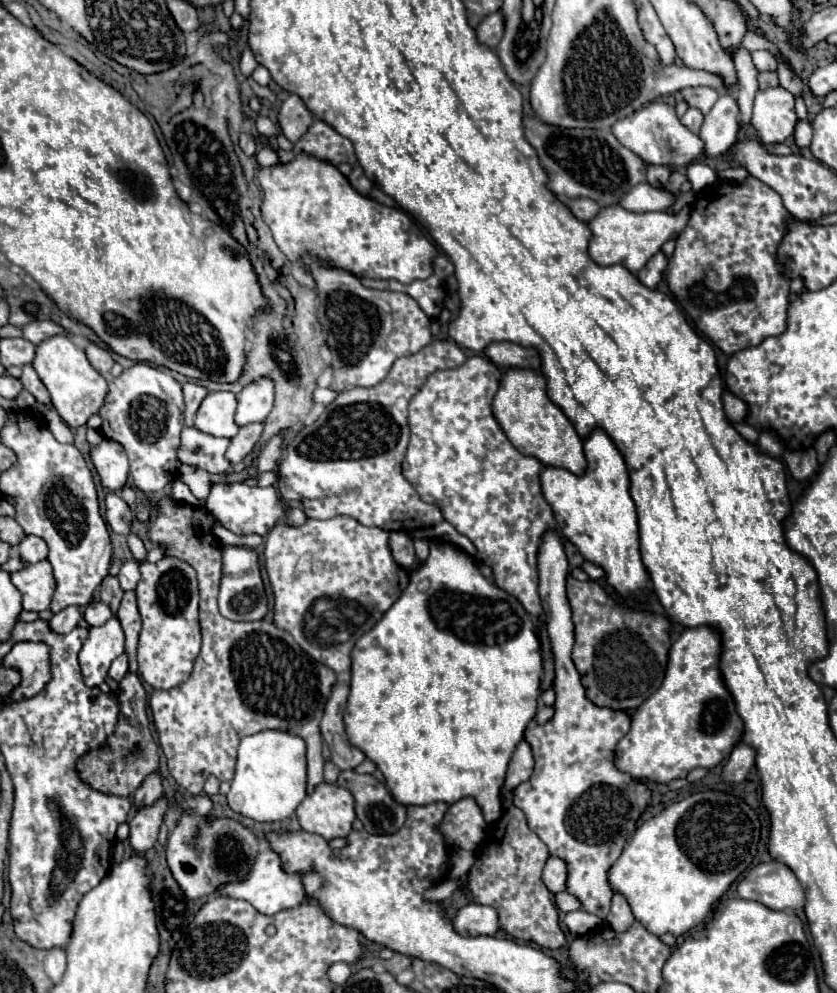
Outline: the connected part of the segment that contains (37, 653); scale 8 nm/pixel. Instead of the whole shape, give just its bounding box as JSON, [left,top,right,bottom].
[4,642,50,700]

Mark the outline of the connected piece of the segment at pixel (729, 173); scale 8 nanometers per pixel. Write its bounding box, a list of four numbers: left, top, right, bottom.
[720,168,748,182]

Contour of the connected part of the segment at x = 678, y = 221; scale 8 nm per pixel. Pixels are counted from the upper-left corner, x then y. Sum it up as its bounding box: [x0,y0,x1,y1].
[588,206,690,274]

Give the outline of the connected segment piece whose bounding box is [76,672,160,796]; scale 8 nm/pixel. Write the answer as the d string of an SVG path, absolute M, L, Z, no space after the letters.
M128 672L118 682L118 724L114 734L106 738L106 744L98 750L88 750L76 760L76 772L84 784L88 784L92 790L114 794L114 796L132 796L140 784L146 780L146 776L160 772L158 762L158 746L150 732L150 722L146 714L146 692L138 678L138 674Z

